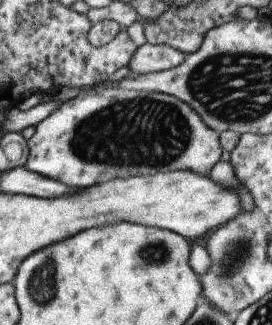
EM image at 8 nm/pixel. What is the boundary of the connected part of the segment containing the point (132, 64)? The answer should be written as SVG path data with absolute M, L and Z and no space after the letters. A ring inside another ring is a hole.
M148 43L137 46L130 55L126 68L130 74L144 75L176 67L182 63L185 55L166 45L150 45Z

